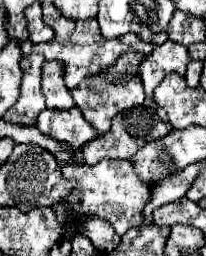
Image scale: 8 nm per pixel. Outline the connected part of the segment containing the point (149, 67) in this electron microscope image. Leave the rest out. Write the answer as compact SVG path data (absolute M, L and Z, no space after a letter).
M171 40L163 42L161 46L155 46L155 50L139 66L143 86L145 86L145 96L149 100L153 98L153 90L163 80L165 74L177 72L183 76L187 62L189 62L189 56L187 56L185 46L171 42Z

